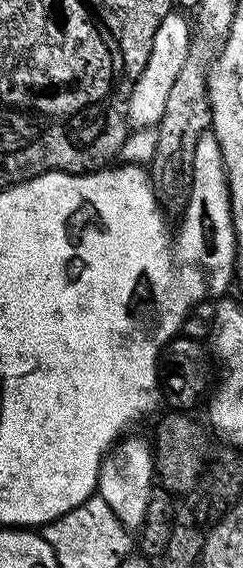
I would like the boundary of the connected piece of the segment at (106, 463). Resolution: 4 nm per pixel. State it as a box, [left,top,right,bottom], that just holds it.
[96,437,156,532]

